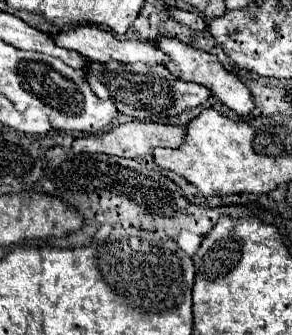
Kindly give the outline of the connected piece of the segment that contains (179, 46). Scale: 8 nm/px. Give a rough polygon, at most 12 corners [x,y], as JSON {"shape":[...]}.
{"shape":[[156,38],[174,78],[208,88],[242,118],[250,90],[216,56],[176,38]]}

